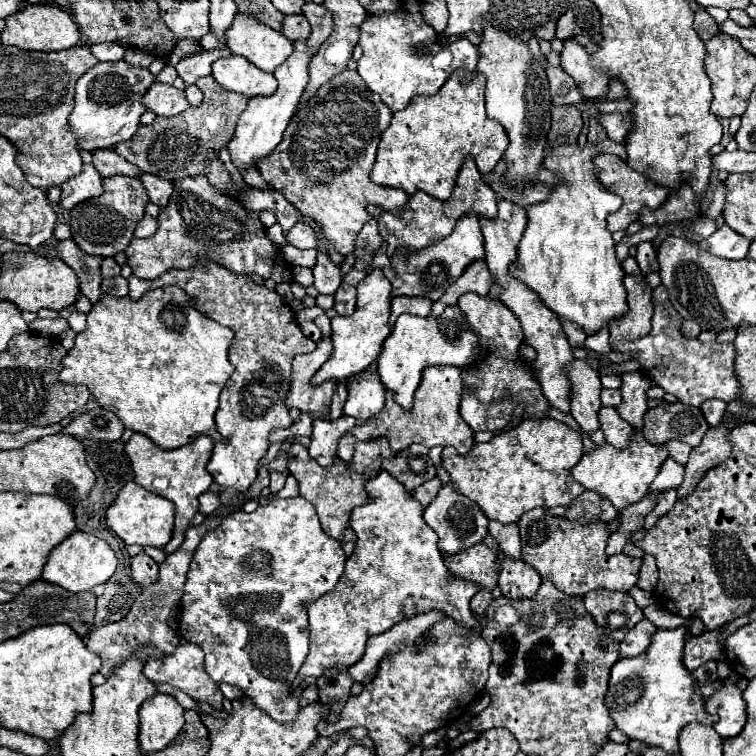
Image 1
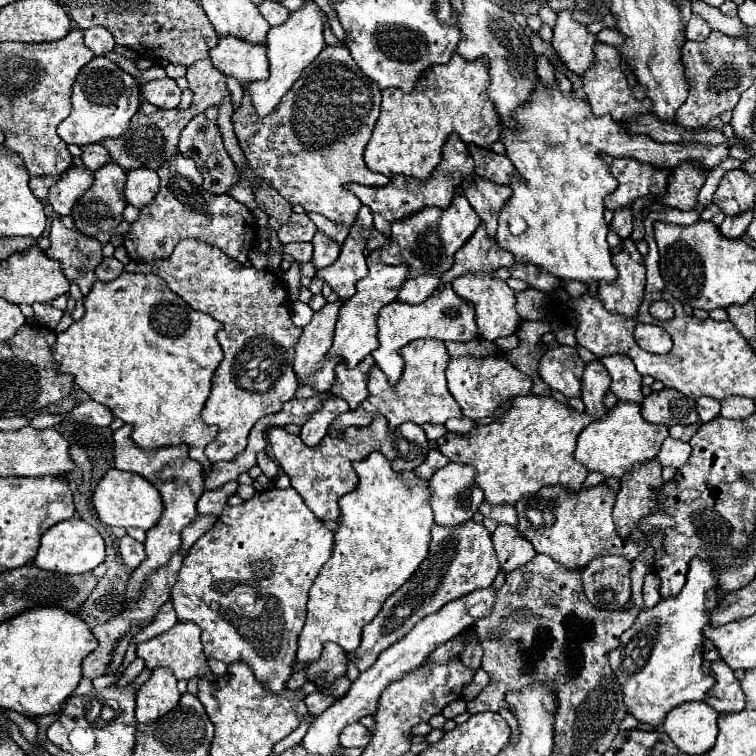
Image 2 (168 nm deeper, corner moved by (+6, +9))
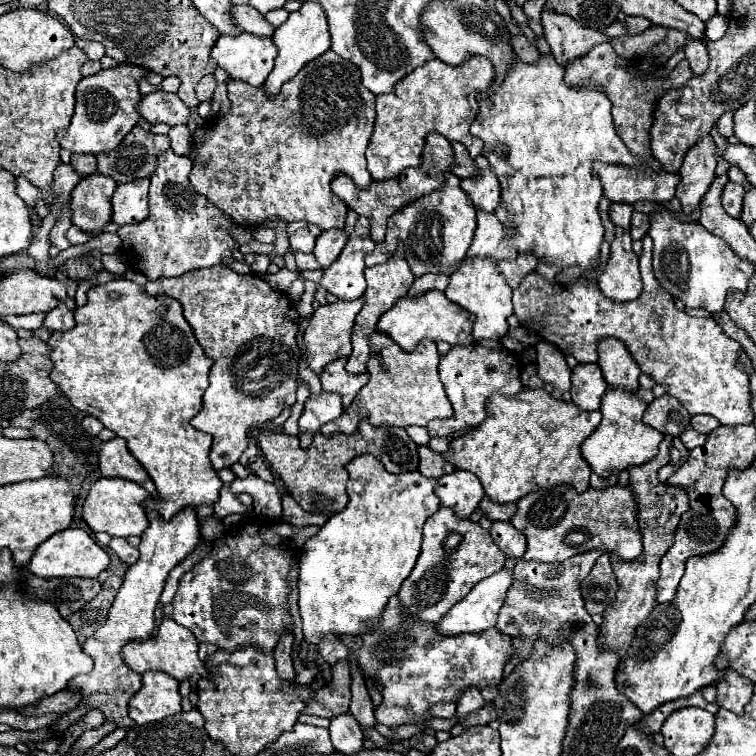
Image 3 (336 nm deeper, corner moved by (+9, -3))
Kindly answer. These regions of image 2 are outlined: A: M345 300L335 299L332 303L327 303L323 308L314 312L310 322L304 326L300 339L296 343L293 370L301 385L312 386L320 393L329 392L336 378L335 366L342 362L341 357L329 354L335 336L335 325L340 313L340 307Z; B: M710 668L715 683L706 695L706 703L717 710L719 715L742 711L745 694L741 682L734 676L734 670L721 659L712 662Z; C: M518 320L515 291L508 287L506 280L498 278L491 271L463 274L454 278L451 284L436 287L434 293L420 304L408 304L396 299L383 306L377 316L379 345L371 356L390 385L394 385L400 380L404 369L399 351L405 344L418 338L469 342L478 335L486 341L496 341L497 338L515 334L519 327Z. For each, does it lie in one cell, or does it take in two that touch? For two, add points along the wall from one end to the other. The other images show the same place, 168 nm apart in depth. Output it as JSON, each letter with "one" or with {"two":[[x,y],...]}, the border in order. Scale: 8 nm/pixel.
{"A":"one","B":"one","C":{"two":[[451,284],[451,287],[461,297],[473,305],[474,321],[478,334]]}}

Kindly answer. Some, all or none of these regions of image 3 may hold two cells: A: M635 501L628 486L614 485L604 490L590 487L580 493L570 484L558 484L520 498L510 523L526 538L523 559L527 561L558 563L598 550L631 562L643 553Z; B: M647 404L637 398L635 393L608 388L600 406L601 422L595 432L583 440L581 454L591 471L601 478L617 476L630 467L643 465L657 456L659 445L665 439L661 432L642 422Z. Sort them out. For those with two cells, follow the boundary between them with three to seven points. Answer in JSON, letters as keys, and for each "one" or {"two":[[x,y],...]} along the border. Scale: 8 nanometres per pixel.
{"A":"one","B":"one"}

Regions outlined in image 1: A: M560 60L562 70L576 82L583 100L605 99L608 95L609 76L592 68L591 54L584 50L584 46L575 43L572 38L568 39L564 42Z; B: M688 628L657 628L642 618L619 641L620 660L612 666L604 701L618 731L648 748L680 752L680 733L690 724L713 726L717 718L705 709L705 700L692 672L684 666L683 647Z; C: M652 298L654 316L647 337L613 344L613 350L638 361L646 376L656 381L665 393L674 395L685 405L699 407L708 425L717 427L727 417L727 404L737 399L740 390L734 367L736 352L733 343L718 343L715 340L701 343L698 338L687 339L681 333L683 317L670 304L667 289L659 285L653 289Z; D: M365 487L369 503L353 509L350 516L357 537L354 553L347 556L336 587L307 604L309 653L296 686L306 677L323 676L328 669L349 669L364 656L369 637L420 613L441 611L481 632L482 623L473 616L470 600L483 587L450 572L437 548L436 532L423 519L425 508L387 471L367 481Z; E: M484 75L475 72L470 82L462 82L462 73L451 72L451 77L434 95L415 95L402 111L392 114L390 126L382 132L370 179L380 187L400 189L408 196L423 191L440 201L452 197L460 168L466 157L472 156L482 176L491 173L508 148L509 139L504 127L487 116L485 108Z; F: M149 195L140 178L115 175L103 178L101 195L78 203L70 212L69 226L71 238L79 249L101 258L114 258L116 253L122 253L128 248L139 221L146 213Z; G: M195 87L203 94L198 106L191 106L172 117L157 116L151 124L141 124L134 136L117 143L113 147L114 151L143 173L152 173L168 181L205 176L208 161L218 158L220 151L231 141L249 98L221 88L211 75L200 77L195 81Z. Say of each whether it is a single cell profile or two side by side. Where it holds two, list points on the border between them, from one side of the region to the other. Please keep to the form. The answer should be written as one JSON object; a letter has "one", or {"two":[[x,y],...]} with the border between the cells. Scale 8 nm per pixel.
{"A":"one","B":{"two":[[657,628],[644,652],[636,656],[624,656],[621,658]]},"C":{"two":[[726,404],[720,398],[707,398],[698,406]]},"D":"one","E":"one","F":"one","G":"one"}

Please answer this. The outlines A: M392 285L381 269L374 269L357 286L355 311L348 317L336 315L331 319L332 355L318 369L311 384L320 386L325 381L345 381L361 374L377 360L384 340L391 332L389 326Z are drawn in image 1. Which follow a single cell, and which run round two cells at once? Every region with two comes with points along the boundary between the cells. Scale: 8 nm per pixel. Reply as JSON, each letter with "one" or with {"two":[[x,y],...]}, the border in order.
{"A":"one"}

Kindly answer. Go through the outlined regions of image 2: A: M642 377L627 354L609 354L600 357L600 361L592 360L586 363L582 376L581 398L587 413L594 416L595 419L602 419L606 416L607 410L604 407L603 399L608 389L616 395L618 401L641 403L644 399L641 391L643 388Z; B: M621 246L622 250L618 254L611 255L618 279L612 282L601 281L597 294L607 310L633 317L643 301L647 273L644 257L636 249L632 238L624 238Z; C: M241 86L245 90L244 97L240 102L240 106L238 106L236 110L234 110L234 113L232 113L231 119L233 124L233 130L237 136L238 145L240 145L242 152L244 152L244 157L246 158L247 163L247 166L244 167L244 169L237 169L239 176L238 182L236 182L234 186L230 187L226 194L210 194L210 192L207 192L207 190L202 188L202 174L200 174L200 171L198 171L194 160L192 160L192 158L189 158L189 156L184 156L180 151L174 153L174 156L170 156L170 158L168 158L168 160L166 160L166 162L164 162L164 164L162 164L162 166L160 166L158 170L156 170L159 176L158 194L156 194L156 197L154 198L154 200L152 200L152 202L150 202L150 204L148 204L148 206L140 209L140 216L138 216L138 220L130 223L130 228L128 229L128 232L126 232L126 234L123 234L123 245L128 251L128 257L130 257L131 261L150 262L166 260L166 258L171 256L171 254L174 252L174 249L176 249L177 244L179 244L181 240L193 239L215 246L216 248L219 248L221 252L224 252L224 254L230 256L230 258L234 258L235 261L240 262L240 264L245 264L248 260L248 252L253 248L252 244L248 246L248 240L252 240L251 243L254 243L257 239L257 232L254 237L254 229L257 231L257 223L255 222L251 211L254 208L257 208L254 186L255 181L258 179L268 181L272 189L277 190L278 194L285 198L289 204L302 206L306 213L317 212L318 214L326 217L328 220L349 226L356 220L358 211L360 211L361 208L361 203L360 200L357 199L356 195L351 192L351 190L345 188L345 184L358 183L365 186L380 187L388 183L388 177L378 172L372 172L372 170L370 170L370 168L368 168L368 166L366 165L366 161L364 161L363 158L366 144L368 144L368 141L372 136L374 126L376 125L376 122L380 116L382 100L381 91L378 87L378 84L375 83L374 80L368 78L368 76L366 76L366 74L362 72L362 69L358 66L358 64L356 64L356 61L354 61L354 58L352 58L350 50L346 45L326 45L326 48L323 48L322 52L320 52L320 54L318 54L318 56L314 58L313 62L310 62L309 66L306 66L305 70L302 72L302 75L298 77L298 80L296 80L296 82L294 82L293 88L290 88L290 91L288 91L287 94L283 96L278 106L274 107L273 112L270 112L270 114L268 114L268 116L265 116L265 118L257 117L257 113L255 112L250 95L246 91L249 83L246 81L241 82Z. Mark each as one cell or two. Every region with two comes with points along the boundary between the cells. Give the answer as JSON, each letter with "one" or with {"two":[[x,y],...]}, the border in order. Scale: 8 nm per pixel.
{"A":{"two":[[600,361],[610,377],[609,389]]},"B":"one","C":{"two":[[226,193],[240,201],[250,211]]}}

